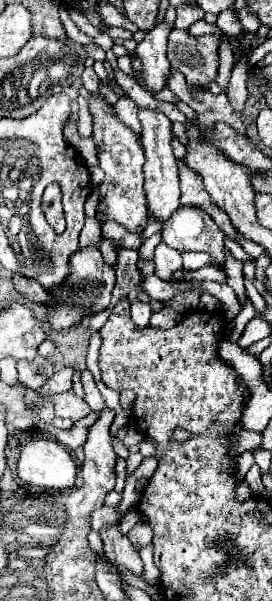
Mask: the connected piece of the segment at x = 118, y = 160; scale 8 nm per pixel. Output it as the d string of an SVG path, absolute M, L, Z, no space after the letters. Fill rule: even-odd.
M89 97L89 113L93 117L93 143L97 147L99 167L105 173L105 179L99 185L101 195L96 216L99 221L115 221L131 233L140 233L148 221L148 209L145 209L143 199L143 147L133 131L115 117L113 107L103 97Z

